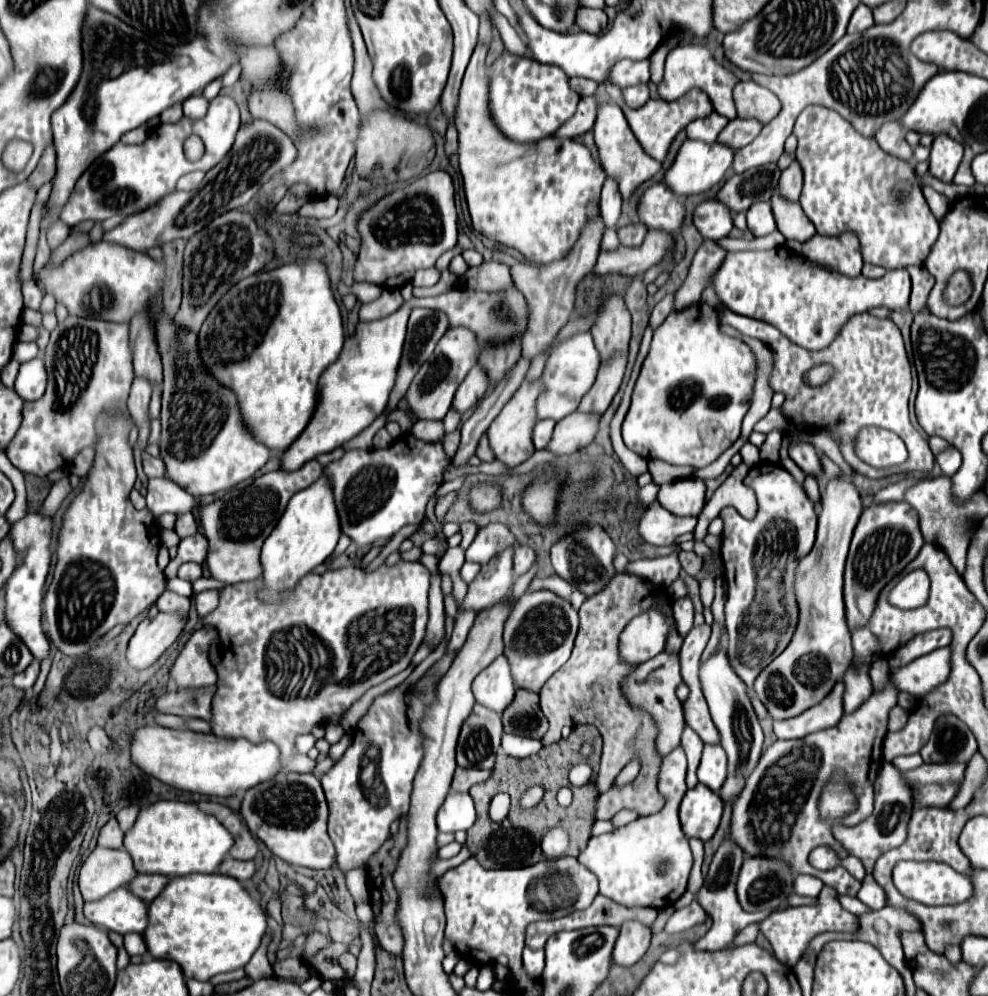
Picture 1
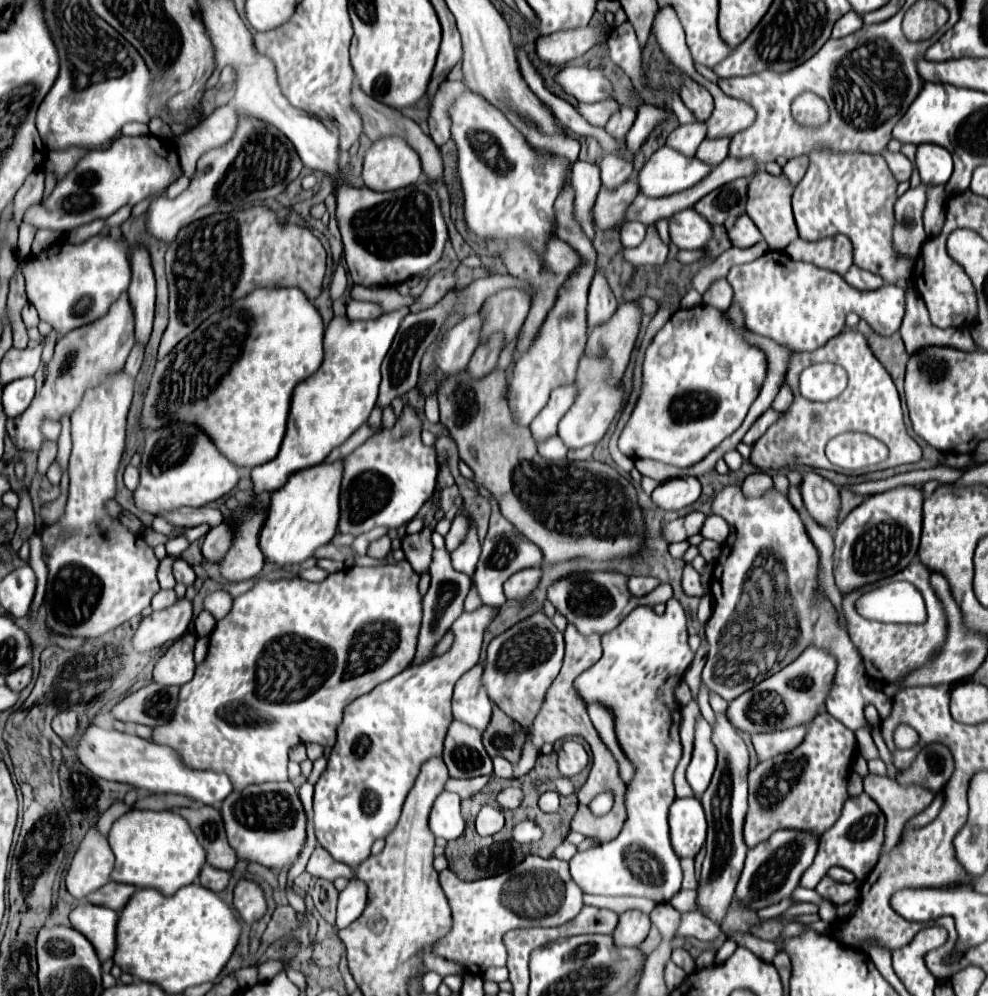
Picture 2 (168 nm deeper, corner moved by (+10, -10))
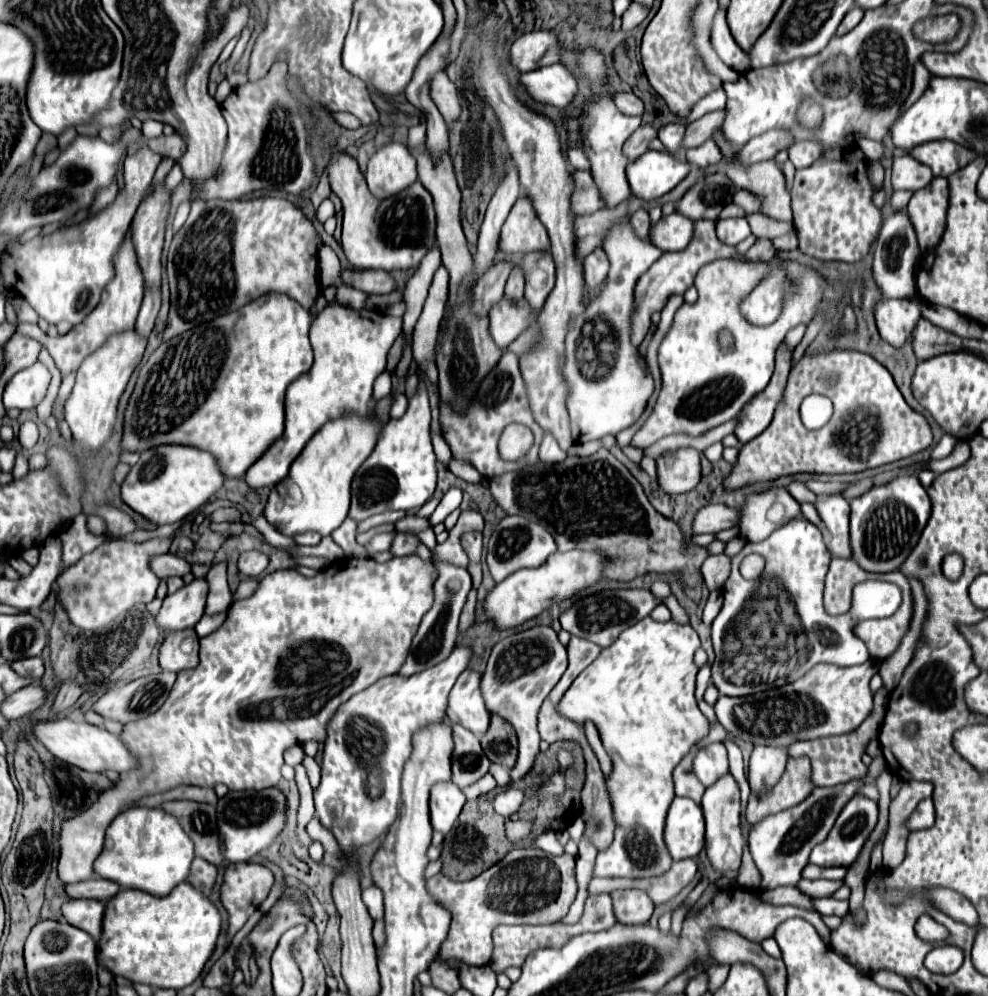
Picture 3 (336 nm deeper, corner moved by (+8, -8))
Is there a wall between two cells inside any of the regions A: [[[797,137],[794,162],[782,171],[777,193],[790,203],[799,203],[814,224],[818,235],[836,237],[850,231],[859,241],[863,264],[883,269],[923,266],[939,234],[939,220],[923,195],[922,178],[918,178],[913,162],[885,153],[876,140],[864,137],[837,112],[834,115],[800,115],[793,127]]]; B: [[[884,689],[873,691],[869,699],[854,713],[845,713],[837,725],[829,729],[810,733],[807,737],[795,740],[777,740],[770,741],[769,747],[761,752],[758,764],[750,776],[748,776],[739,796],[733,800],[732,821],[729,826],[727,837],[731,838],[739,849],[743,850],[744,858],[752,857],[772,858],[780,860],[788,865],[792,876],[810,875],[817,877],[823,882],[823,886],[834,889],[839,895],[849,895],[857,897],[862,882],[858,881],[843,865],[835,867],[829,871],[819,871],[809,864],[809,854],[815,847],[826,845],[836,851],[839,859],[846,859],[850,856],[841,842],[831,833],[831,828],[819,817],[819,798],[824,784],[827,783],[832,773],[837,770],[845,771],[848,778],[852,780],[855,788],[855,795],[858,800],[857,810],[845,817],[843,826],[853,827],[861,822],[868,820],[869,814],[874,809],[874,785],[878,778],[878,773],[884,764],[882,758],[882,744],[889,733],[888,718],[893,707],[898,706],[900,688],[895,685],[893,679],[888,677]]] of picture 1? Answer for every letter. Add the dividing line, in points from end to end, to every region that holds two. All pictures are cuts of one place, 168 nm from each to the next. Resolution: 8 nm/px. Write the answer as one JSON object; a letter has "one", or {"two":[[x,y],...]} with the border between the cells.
{"A":{"two":[[794,160],[798,163],[802,174],[799,202]]},"B":"one"}

